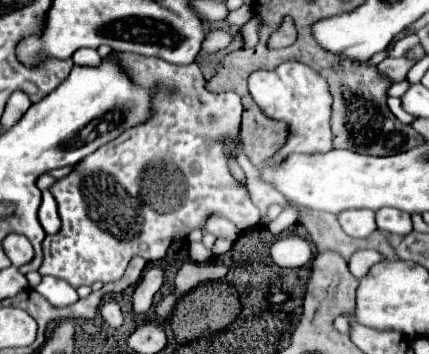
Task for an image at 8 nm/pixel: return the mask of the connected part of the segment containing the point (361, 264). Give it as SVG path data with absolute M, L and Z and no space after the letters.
M358 250L358 252L354 252L354 254L350 256L348 268L350 268L350 272L352 272L356 278L362 278L362 276L368 274L370 266L374 266L374 264L378 264L378 262L382 262L382 260L384 260L384 256L382 256L380 252L376 252L376 250Z

